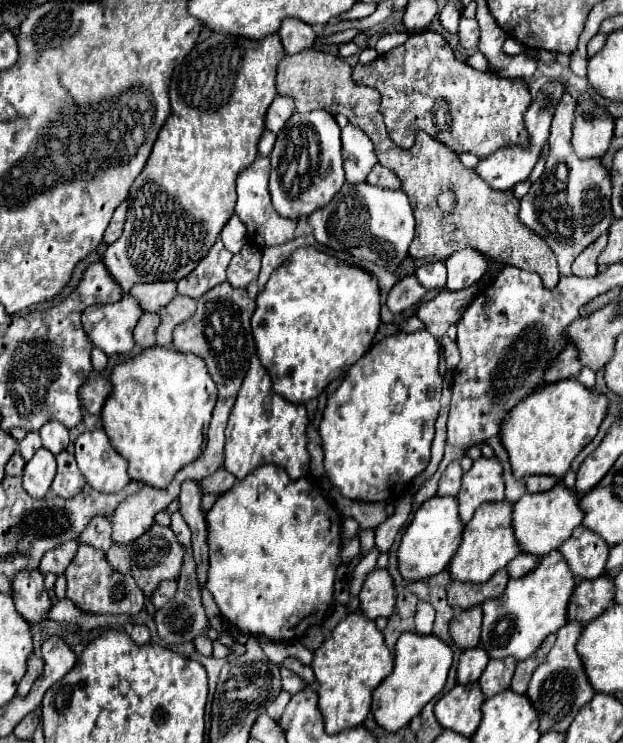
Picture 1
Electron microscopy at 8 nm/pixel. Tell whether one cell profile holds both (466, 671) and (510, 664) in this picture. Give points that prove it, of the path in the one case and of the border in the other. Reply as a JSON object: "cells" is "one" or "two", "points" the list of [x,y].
{"cells":"two","points":[[478,682],[491,658]]}

